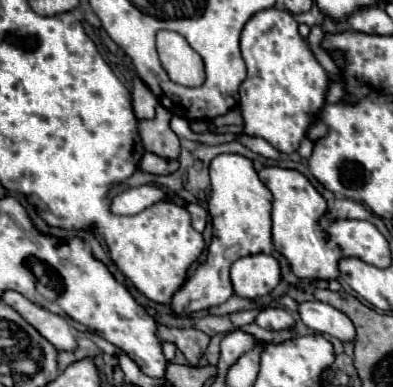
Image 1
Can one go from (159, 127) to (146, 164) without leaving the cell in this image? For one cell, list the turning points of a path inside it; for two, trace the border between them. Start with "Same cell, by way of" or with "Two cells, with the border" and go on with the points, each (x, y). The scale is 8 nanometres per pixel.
Two cells, with the border (146, 152), (155, 153), (155, 155), (161, 156), (163, 159), (179, 161)

